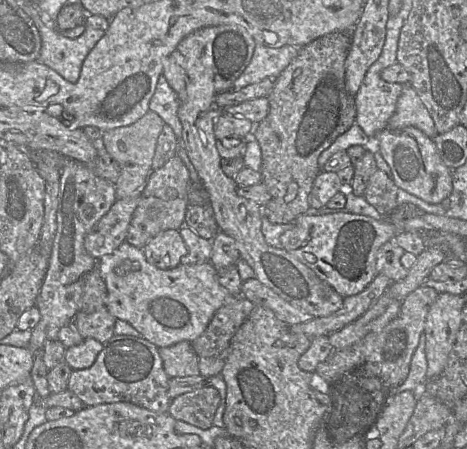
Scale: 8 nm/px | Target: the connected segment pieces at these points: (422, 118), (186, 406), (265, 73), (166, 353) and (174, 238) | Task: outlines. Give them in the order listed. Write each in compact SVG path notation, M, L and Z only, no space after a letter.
M410 83L403 88L396 103L396 109L385 129L399 130L415 127L434 139L438 134L434 120Z
M206 385L173 398L168 413L175 420L206 430L213 426L213 418L219 404L218 390Z
M256 44L253 56L244 72L235 80L231 91L239 91L264 79L276 79L298 55L299 48L270 48Z
M181 341L168 347L158 348L163 368L170 377L198 376L199 359L188 341Z
M165 230L153 237L143 248L146 259L157 268L167 270L181 264L187 246L179 230Z

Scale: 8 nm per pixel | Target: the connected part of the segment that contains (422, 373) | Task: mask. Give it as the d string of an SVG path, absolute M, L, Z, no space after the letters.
M423 333L420 337L420 342L417 349L415 350L410 370L406 380L399 387L394 389L393 395L404 391L411 391L418 401L427 392L427 369L428 361L426 356L426 337Z

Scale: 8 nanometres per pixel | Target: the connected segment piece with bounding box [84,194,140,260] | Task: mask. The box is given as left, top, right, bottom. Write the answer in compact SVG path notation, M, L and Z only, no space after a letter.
M140 194L117 199L111 209L93 226L84 240L87 253L99 260L111 254L124 241Z

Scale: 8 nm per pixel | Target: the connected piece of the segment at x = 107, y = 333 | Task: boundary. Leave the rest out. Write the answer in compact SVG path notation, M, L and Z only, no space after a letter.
M104 307L92 313L80 311L72 324L84 339L93 338L104 344L115 335L116 320Z

